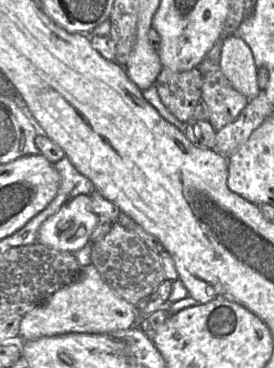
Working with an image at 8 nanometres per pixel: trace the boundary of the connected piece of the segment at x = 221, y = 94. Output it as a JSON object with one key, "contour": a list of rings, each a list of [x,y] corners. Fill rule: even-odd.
{"contour":[[[220,69],[206,73],[202,78],[201,101],[208,107],[208,121],[218,131],[240,115],[249,99],[231,85]]]}

